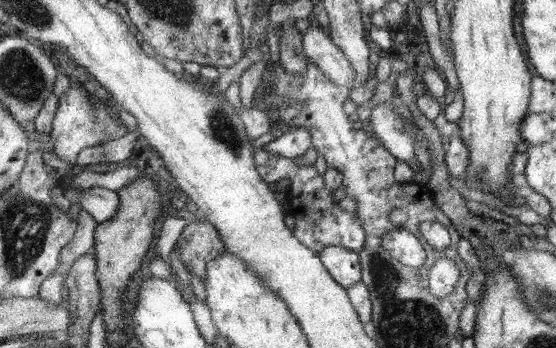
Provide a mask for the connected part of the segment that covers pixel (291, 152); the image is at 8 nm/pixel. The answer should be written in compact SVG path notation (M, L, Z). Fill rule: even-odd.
M292 126L287 133L278 133L276 139L266 143L265 149L287 158L300 157L312 146L312 136L304 126Z

